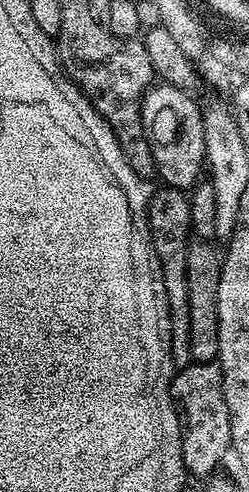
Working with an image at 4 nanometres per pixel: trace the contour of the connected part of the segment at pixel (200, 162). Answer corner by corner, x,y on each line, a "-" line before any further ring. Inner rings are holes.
160,81
145,92
141,104
141,124
145,128
145,140
149,140
149,152
153,152
155,173
163,186
172,186
174,190
190,191
205,174
205,128
200,103
195,103
182,86
173,86
170,82

